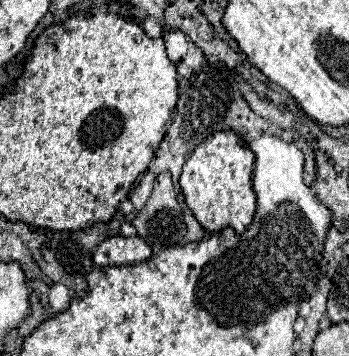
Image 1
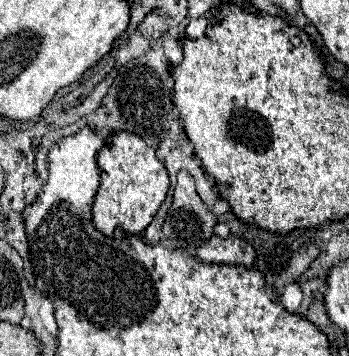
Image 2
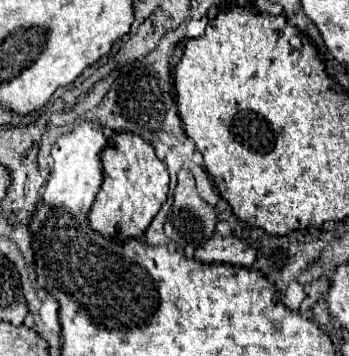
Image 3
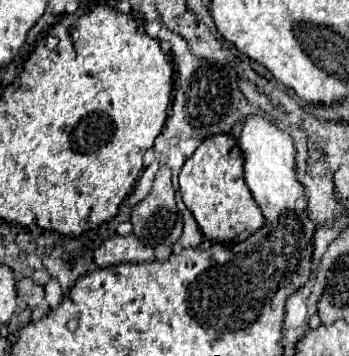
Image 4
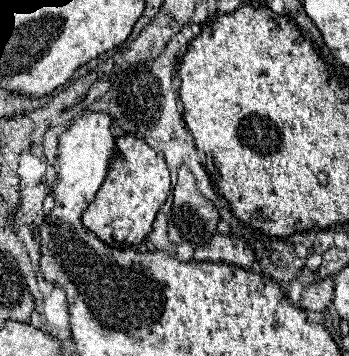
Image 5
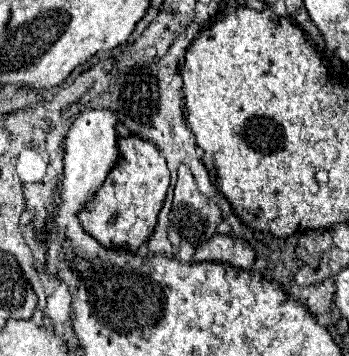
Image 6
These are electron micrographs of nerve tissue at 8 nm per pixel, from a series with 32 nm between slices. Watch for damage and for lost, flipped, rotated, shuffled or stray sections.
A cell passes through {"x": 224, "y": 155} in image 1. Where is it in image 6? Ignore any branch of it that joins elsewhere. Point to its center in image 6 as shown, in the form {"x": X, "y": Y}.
{"x": 124, "y": 214}

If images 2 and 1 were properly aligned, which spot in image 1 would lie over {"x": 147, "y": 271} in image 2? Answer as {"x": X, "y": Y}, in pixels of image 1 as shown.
{"x": 201, "y": 271}

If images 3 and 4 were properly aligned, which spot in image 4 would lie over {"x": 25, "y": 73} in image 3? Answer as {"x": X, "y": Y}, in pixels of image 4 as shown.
{"x": 323, "y": 73}

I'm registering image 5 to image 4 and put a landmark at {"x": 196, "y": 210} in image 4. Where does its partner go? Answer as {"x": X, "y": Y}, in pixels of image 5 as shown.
{"x": 152, "y": 210}

